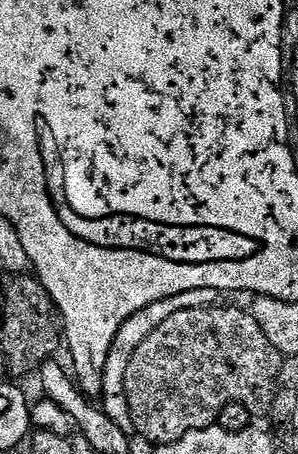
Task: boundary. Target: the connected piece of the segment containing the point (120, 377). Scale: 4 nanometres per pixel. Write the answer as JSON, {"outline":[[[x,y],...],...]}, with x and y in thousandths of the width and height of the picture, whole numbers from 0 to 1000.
{"outline":[[[651,637],[644,643],[614,643],[594,652],[554,654],[537,663],[520,663],[413,709],[393,731],[393,740],[383,742],[379,767],[359,780],[356,811],[346,824],[346,883],[352,881],[346,901],[423,960],[443,963],[453,949],[453,936],[433,907],[430,881],[416,868],[419,813],[433,806],[433,793],[443,791],[446,775],[473,762],[473,751],[487,749],[507,731],[534,722],[554,705],[567,705],[584,689],[634,685],[648,678],[721,674],[745,663],[745,656],[745,645],[721,637]]]}

